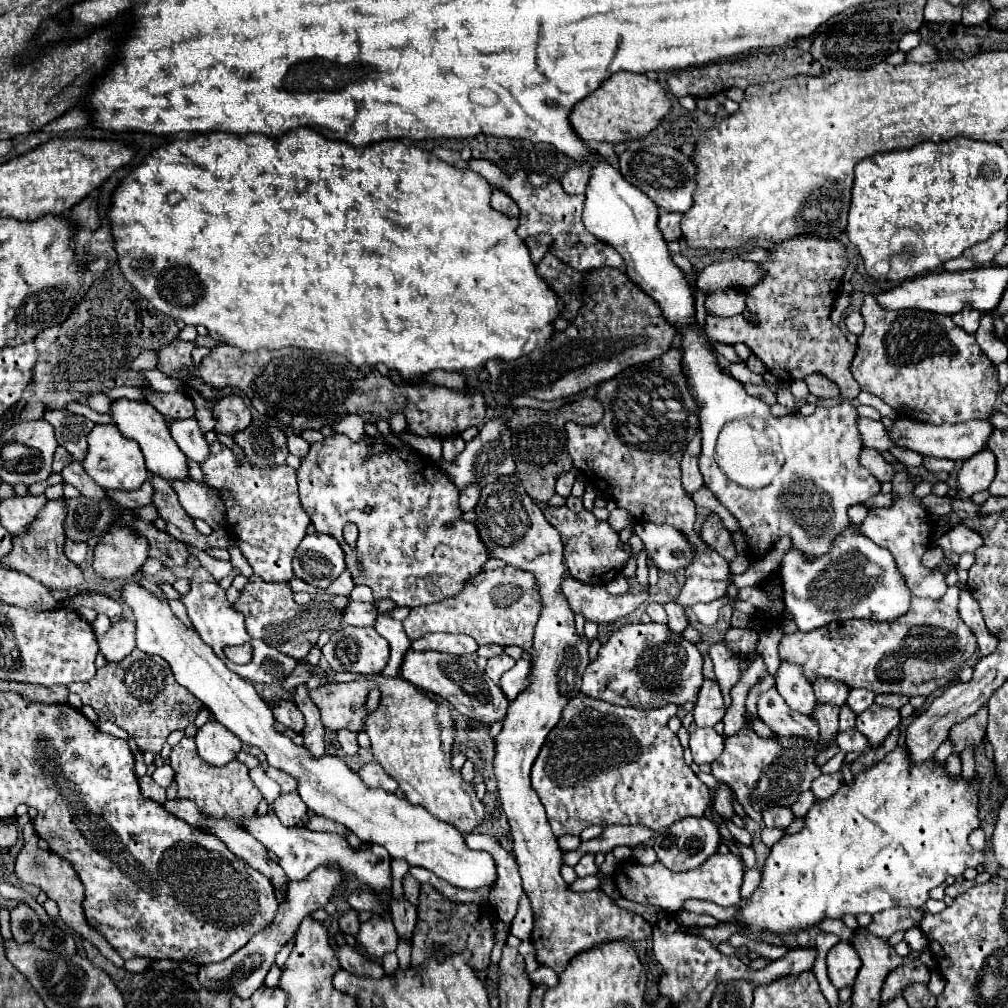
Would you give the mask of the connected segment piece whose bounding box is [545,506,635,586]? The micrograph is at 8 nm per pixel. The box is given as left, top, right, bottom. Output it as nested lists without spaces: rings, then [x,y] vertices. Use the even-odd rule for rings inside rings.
[[[549,506],[545,510],[545,516],[547,516],[549,524],[561,534],[561,540],[563,540],[563,546],[565,546],[563,560],[565,560],[571,576],[577,578],[579,582],[605,586],[607,582],[613,580],[613,576],[617,576],[623,570],[627,560],[635,556],[631,546],[623,544],[619,540],[619,534],[607,522],[597,520],[593,516],[593,512],[581,510],[579,514],[575,514],[567,506],[561,506],[561,508]]]

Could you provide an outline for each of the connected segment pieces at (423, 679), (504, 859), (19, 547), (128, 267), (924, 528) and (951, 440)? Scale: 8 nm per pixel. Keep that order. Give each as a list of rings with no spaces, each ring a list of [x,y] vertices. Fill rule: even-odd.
[[[409,648],[403,656],[403,664],[399,668],[399,676],[405,678],[407,682],[415,684],[417,688],[423,688],[427,692],[433,692],[447,702],[451,702],[463,716],[477,720],[477,722],[487,722],[493,724],[497,720],[503,720],[507,714],[509,700],[505,698],[503,690],[491,678],[487,678],[485,670],[477,666],[475,660],[469,660],[467,656],[453,656],[453,654],[443,654],[435,650],[425,650],[425,652],[415,652]]]
[[[481,834],[481,836],[485,836],[485,844],[481,844],[481,850],[487,850],[493,854],[497,862],[497,874],[499,874],[499,882],[491,890],[489,902],[497,910],[497,916],[501,918],[501,922],[509,926],[517,914],[517,904],[521,898],[519,868],[517,868],[515,856],[507,852],[497,838],[491,838],[491,842],[487,842],[487,834]]]
[[[65,500],[47,502],[39,518],[35,518],[35,526],[31,526],[31,530],[27,530],[23,538],[13,538],[11,554],[7,554],[7,558],[3,558],[1,564],[5,568],[29,574],[31,578],[43,582],[51,590],[69,590],[79,586],[83,580],[79,566],[63,556],[63,542],[65,542],[63,520],[65,520]]]
[[[307,128],[291,130],[279,138],[211,132],[167,142],[147,154],[145,160],[115,188],[107,218],[121,274],[155,306],[155,310],[175,320],[183,320],[185,324],[203,324],[213,338],[245,352],[255,352],[259,348],[277,350],[285,346],[311,348],[317,352],[341,354],[355,366],[385,364],[387,368],[399,370],[405,378],[415,378],[431,370],[471,370],[495,358],[505,362],[517,360],[523,354],[529,354],[535,346],[543,346],[555,332],[551,322],[561,314],[563,302],[559,302],[555,292],[551,292],[551,288],[537,276],[525,242],[515,234],[517,218],[507,218],[495,212],[489,204],[489,196],[491,186],[483,176],[471,170],[457,170],[431,152],[417,146],[405,146],[397,140],[355,148],[347,142],[327,140]]]
[[[907,470],[897,472],[893,482],[897,482],[897,484],[893,484],[893,492],[891,492],[893,494],[893,504],[889,508],[871,508],[865,522],[859,526],[859,532],[865,534],[867,538],[871,538],[875,544],[887,548],[893,554],[893,558],[897,562],[897,568],[905,576],[907,586],[911,588],[913,596],[941,598],[947,590],[943,574],[939,574],[935,570],[927,570],[921,564],[921,556],[931,544],[931,516],[923,508],[921,498],[917,498],[913,494],[915,484],[911,484]]]
[[[897,418],[893,426],[887,428],[887,436],[895,446],[913,450],[923,456],[935,456],[935,458],[949,458],[949,460],[967,460],[979,450],[987,446],[987,440],[991,436],[993,426],[987,420],[969,420],[961,424],[923,424],[911,418]]]

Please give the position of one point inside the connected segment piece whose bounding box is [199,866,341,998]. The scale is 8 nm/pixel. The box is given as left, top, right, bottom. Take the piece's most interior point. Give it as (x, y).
(241, 974)

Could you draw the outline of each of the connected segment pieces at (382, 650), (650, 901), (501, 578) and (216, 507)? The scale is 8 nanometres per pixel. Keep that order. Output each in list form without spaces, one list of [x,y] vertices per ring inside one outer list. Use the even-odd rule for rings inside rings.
[[[341,628],[323,646],[323,656],[335,672],[375,674],[389,662],[389,642],[375,628]]]
[[[717,852],[717,854],[709,856],[699,868],[687,870],[687,872],[671,872],[659,860],[651,866],[625,860],[625,862],[617,864],[613,880],[615,880],[623,898],[637,902],[637,904],[643,904],[643,906],[655,906],[669,916],[677,916],[685,910],[685,902],[691,898],[715,902],[717,906],[725,906],[725,908],[739,904],[741,902],[739,890],[743,884],[743,872],[745,872],[745,864],[741,862],[741,858],[737,858],[731,852],[729,854]]]
[[[507,566],[481,572],[455,598],[411,608],[403,626],[409,640],[417,640],[429,632],[467,634],[477,644],[499,644],[503,648],[519,646],[525,654],[531,654],[533,632],[539,614],[541,614],[541,598],[539,598],[539,588],[535,586],[535,576],[519,568]]]
[[[191,478],[175,480],[171,482],[171,486],[191,518],[205,520],[213,530],[221,528],[221,524],[225,522],[225,507],[217,490],[211,490],[207,484],[195,482]]]

